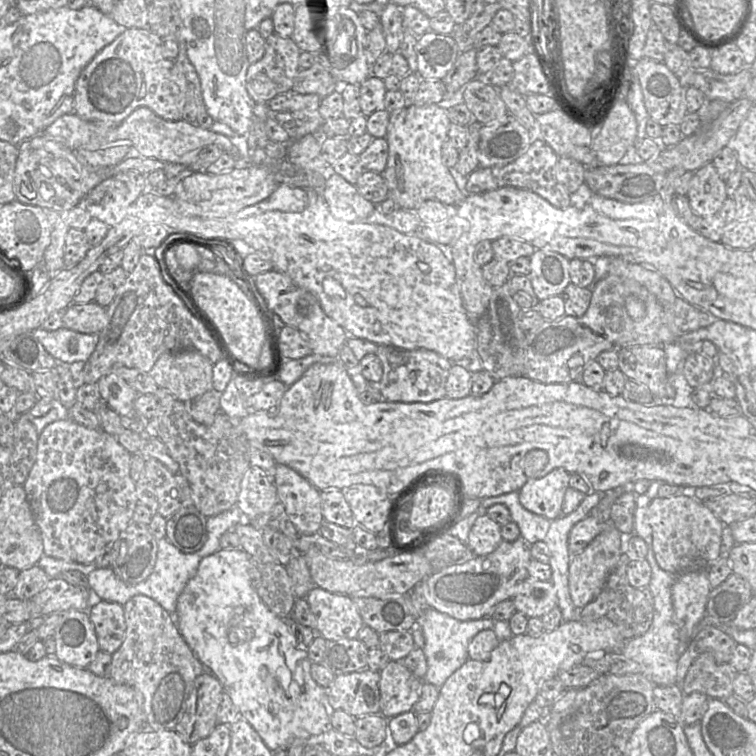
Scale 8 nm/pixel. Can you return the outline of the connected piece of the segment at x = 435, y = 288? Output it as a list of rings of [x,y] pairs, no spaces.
[[[319,131],[288,143],[286,159],[306,174],[304,183],[289,185],[307,190],[306,207],[300,212],[272,210],[235,219],[230,224],[230,240],[243,241],[246,250],[268,259],[275,270],[315,295],[326,315],[344,328],[350,337],[403,350],[426,349],[451,362],[477,354],[475,324],[459,295],[455,269],[446,251],[417,235],[404,234],[386,225],[368,221],[347,222],[334,217],[322,196],[331,165],[322,156]]]

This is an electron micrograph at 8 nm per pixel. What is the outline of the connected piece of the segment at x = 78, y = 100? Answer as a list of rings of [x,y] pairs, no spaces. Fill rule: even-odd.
[[[126,28],[82,70],[75,84],[73,113],[99,126],[117,126],[137,108],[147,107],[162,119],[176,121],[182,117],[186,97],[184,70],[177,70],[177,64],[170,57],[163,39],[146,29]]]

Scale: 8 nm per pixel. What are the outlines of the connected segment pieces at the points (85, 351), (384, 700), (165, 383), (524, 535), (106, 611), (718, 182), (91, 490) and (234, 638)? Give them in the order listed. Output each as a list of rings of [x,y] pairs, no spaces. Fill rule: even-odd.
[[[64,327],[50,331],[38,328],[32,332],[46,351],[60,364],[86,361],[98,342],[98,334],[84,334]]]
[[[401,661],[390,662],[379,671],[380,715],[387,719],[413,710],[420,696],[422,679],[417,678]]]
[[[193,349],[161,355],[148,375],[180,401],[191,401],[213,388],[214,363]]]
[[[518,492],[484,498],[480,500],[480,504],[483,508],[495,504],[506,506],[511,513],[512,522],[515,522],[520,529],[520,538],[530,545],[544,540],[552,522],[525,509],[519,501]]]
[[[101,600],[89,607],[88,614],[94,625],[100,650],[112,655],[125,639],[123,605]]]
[[[711,163],[695,171],[686,195],[693,212],[701,217],[717,214],[728,197],[725,184]]]
[[[68,418],[59,419],[55,422],[52,422],[40,432],[37,442],[36,460],[22,487],[25,490],[35,523],[39,528],[45,555],[69,562],[91,564],[94,563],[98,557],[111,550],[113,540],[117,538],[119,531],[124,531],[130,523],[139,523],[143,524],[144,526],[148,526],[155,514],[152,514],[152,511],[149,510],[146,506],[141,506],[142,504],[138,496],[136,480],[132,478],[130,471],[131,458],[134,455],[142,456],[140,454],[131,454],[119,443],[117,438],[113,435],[110,435],[98,428],[92,429],[85,427],[81,424],[75,423]]]
[[[219,549],[215,553],[203,558],[195,575],[187,582],[180,593],[173,616],[182,637],[206,671],[210,672],[220,681],[224,692],[232,699],[242,717],[256,730],[268,748],[275,752],[280,749],[287,749],[292,743],[305,743],[310,737],[318,736],[329,730],[331,728],[330,716],[333,711],[329,706],[326,689],[319,686],[311,676],[310,668],[312,662],[308,658],[307,650],[297,647],[284,619],[271,612],[253,588],[253,569],[256,565],[257,563],[252,557],[242,549]]]

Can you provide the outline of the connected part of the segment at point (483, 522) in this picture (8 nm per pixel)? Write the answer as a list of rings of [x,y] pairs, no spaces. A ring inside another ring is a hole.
[[[482,515],[478,517],[468,538],[468,547],[474,555],[487,555],[492,553],[503,541],[501,536],[501,525],[488,517]]]

